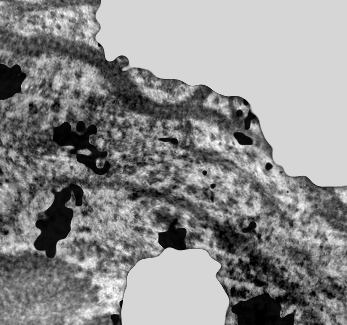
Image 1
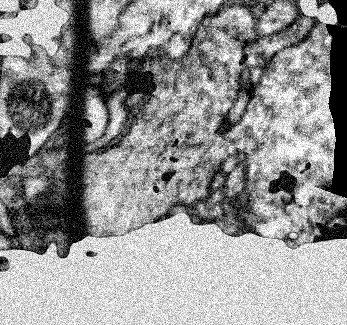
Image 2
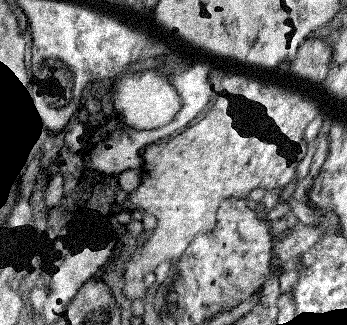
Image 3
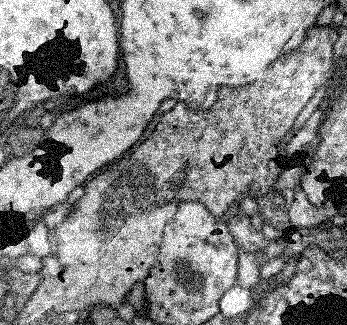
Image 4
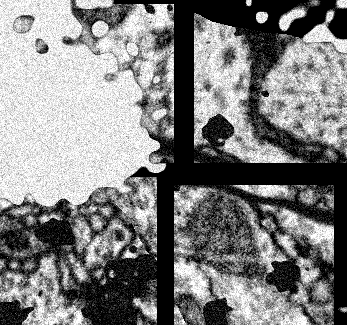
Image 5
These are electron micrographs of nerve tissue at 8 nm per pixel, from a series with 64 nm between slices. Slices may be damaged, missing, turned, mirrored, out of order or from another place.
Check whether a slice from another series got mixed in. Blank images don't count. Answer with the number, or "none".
1

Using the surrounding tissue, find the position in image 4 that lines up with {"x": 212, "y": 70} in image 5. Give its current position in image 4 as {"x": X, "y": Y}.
{"x": 158, "y": 28}

